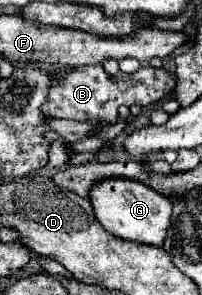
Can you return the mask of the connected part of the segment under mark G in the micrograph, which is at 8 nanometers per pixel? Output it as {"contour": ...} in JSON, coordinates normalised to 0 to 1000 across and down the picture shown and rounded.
{"contour":[[[530,600],[480,614],[441,641],[441,681],[460,695],[470,742],[540,790],[579,797],[589,810],[797,837],[817,810],[817,776],[837,769],[837,729],[847,729],[847,681],[817,661],[757,647],[748,634],[668,607]]]}

